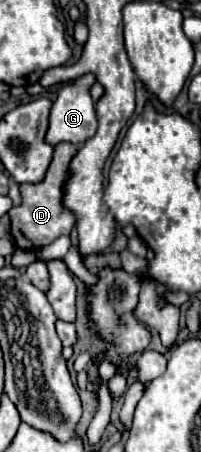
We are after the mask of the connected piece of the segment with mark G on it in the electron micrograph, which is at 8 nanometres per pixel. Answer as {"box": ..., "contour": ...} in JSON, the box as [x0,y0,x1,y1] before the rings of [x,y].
{"box":[46,75,96,145],"contour":[[[94,75],[78,77],[74,85],[62,87],[56,93],[50,119],[48,119],[48,131],[46,131],[46,143],[58,145],[58,143],[72,143],[82,145],[96,133],[96,113],[94,113],[94,101],[88,93],[88,87],[92,85]]]}

